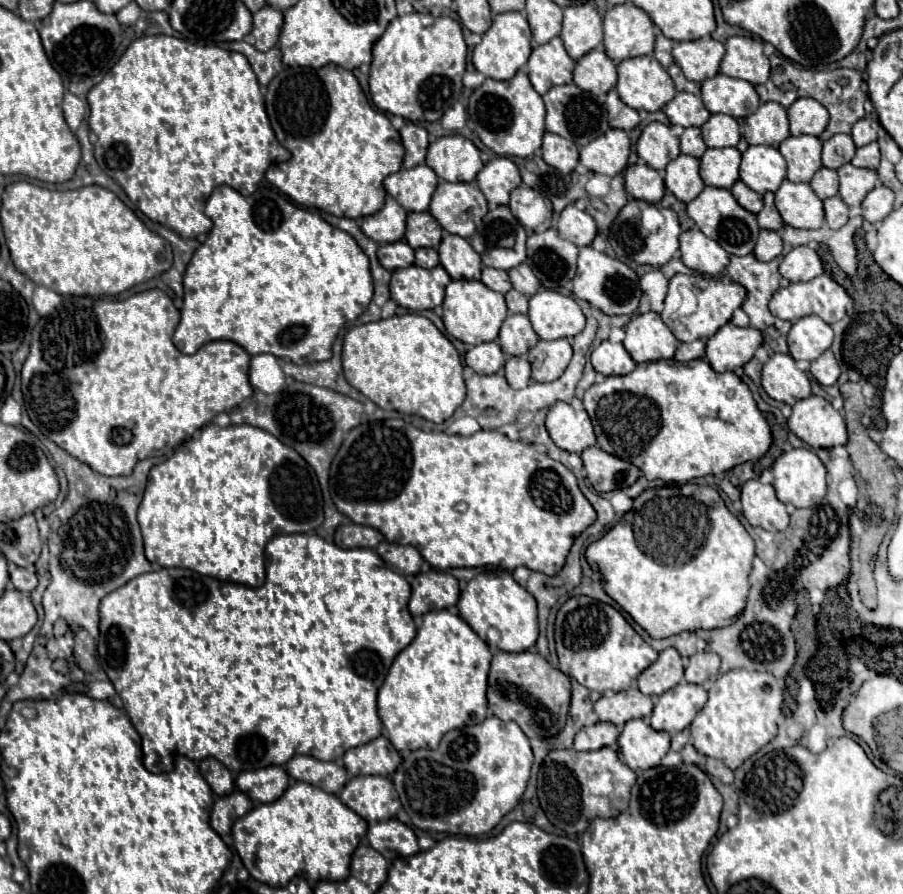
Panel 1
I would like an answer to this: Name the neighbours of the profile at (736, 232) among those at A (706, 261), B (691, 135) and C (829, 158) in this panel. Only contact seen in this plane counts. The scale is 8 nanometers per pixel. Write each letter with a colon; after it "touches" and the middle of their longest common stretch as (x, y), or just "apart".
A: touches (713, 239)
B: apart
C: apart

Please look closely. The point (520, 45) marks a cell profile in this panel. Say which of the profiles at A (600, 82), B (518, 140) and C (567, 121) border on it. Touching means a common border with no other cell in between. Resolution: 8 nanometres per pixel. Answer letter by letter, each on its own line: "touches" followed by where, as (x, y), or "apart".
A: apart
B: touches (507, 78)
C: apart

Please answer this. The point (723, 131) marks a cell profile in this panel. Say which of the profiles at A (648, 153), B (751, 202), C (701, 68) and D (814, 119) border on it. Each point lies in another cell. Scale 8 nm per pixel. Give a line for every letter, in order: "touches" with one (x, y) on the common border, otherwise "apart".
A: apart
B: apart
C: apart
D: apart

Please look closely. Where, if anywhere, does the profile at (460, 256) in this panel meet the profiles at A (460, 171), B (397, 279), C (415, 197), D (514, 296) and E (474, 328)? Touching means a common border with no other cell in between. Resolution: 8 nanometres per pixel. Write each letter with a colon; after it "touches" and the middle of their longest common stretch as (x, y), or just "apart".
A: apart
B: touches (446, 271)
C: apart
D: apart
E: touches (466, 278)

